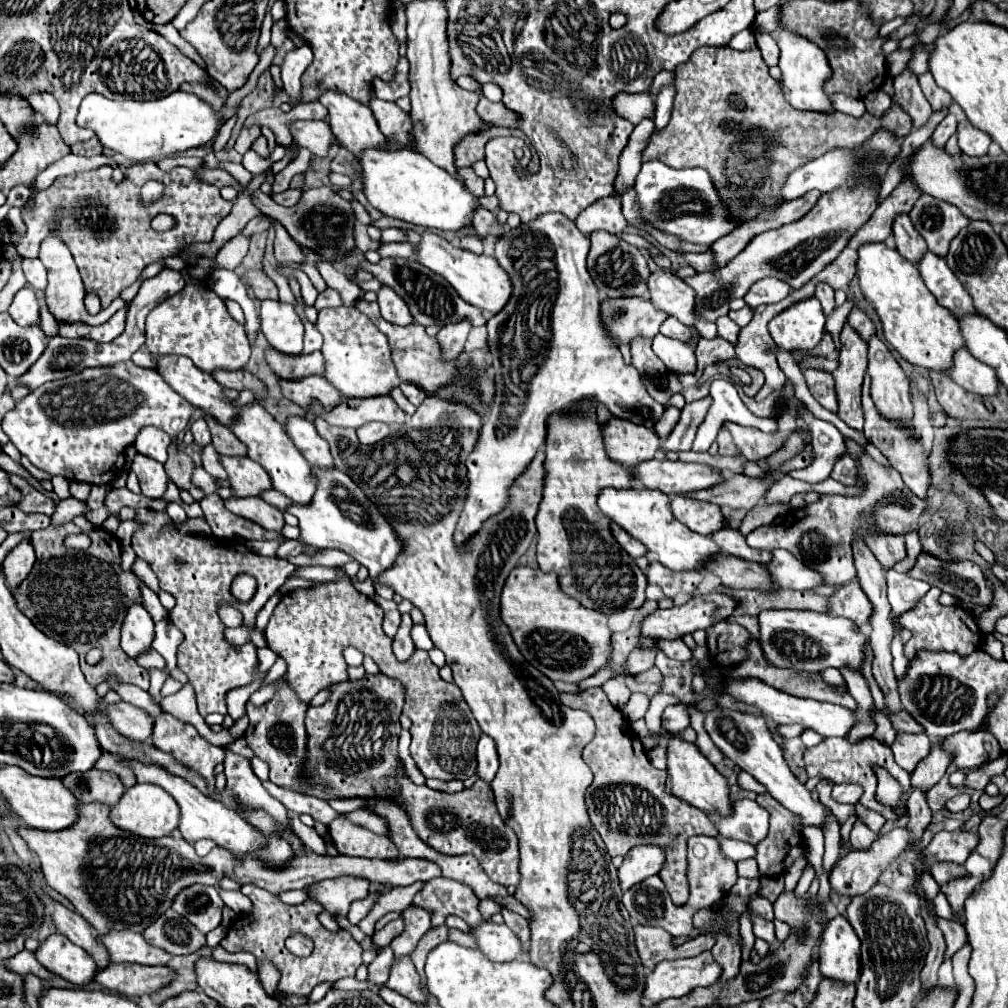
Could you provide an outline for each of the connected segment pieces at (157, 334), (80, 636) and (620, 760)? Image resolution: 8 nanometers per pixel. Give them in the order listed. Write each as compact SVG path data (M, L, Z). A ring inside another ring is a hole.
M185 285L179 293L155 307L147 317L147 347L151 353L185 355L209 375L219 369L245 369L251 357L243 325L231 317L225 301L209 285Z
M73 523L63 527L47 527L31 533L31 545L37 553L37 563L27 581L19 585L13 593L19 609L33 621L33 625L47 637L71 645L81 657L81 671L91 685L99 685L107 673L115 673L121 681L133 683L143 691L149 691L149 675L143 667L135 663L119 643L121 623L127 615L131 603L141 603L139 581L129 571L119 571L119 541L115 535L95 527L89 531L91 547L85 551L69 551L63 547L63 539L69 533L81 533ZM117 569L117 573L115 573ZM97 647L103 651L103 659L95 665L85 661L87 651Z
M591 687L579 693L559 693L561 701L567 707L589 711L595 719L597 733L591 743L583 749L583 761L593 771L593 783L585 791L585 805L591 819L591 825L599 831L601 839L607 845L609 855L625 857L627 851L635 845L653 843L667 849L667 863L659 871L671 899L677 905L683 905L689 895L689 885L685 877L687 869L687 839L693 835L717 837L711 819L701 809L689 805L687 801L665 791L667 773L651 765L639 737L631 733L631 727L625 723L619 709L609 701L601 687ZM675 837L683 837L683 845L673 845Z

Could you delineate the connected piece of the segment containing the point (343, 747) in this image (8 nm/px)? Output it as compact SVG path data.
M381 673L365 675L361 681L343 681L331 687L331 699L319 707L309 707L305 715L305 727L309 735L307 763L315 763L311 775L325 783L329 787L329 793L335 797L391 797L405 809L413 831L429 847L447 855L471 853L495 883L501 883L505 887L517 885L517 837L499 819L495 803L491 801L491 787L487 783L477 779L469 789L463 789L459 793L443 793L429 789L427 785L415 785L407 775L403 775L403 761L397 753L403 699L405 695L401 683Z

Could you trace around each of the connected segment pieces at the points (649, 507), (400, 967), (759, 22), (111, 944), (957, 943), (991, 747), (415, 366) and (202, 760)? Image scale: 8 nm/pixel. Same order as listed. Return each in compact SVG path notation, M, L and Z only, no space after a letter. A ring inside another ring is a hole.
M607 487L599 493L597 505L603 515L607 515L613 523L623 527L631 537L641 541L657 557L657 561L669 567L671 571L685 571L685 569L699 571L703 561L707 561L715 553L721 553L721 549L711 541L709 535L699 535L673 517L669 509L669 497L663 491L643 489L643 487L639 489Z
M407 955L401 959L397 959L397 957L393 959L387 987L405 995L407 999L411 999L415 1003L425 1001L425 995L421 993L421 987L419 987L419 975L411 963L411 957L407 957Z
M779 5L763 11L763 13L757 13L753 25L751 25L751 31L763 31L763 33L773 33L777 29L777 9Z
M129 929L109 931L99 937L99 943L107 949L111 963L141 963L141 965L165 965L171 955L163 949L145 943L141 933Z
M935 915L935 921L937 921L937 927L943 931L945 935L945 943L947 943L947 949L945 949L945 961L949 961L953 957L955 951L959 951L965 943L967 943L967 933L965 933L965 927L961 923L955 923L955 921L944 919Z
M959 731L945 737L941 747L951 755L951 763L957 769L977 769L985 761L1001 757L999 743L987 731Z
M359 301L355 305L361 313L365 313L385 335L389 335L389 343L391 343L391 353L393 353L393 361L395 361L395 367L397 367L397 375L401 381L409 381L409 383L415 383L417 387L425 389L427 393L435 393L441 385L449 383L455 375L457 375L457 369L455 369L455 363L443 363L441 361L441 349L439 349L439 343L435 337L429 337L425 333L425 327L419 325L419 323L411 323L411 325L395 325L395 323L389 323L381 317L379 313L379 305L377 301L369 303L369 301Z
M163 713L159 719L155 719L155 727L153 727L153 735L151 735L151 743L153 747L159 747L163 753L169 753L175 761L179 761L181 765L185 765L187 769L195 771L197 775L201 775L205 779L205 783L209 785L207 791L213 789L215 785L215 765L223 763L225 759L225 749L223 747L215 747L211 743L207 743L193 725L183 723L167 713Z

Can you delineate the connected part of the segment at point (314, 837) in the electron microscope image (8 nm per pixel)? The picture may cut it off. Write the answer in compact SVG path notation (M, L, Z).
M289 815L289 817L291 817L289 823L291 823L293 831L299 835L299 839L301 839L311 851L315 851L315 853L327 853L327 851L325 851L325 841L323 841L323 837L319 837L319 833L317 833L313 827L303 825L303 823L299 821L299 815Z

